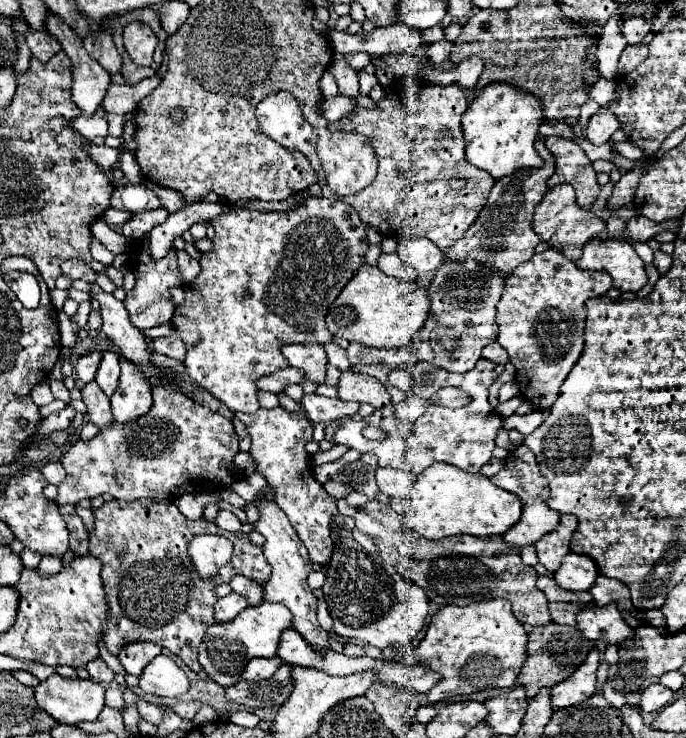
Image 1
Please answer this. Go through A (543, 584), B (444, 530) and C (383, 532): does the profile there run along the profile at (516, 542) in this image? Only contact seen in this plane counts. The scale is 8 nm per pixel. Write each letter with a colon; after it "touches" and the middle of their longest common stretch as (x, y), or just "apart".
A: apart
B: touches (515, 496)
C: touches (509, 545)

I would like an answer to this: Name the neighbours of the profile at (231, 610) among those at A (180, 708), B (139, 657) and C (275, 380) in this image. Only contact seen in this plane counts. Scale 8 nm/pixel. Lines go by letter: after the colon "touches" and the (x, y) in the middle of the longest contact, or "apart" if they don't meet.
A: apart
B: apart
C: apart

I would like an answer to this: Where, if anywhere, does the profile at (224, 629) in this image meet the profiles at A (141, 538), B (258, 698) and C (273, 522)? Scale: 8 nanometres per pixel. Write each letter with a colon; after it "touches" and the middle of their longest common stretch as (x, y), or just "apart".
A: touches (200, 642)
B: touches (234, 684)
C: touches (282, 605)

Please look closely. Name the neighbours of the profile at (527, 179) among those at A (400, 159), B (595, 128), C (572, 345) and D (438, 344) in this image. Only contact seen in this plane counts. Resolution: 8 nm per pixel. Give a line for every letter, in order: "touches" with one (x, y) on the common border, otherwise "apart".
A: touches (475, 219)
B: apart
C: touches (519, 265)
D: touches (479, 262)

